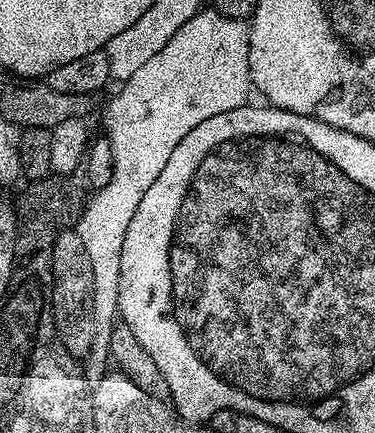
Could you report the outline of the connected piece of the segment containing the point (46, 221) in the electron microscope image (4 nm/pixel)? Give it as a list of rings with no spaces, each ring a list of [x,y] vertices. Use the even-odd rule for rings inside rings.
[[[106,137],[90,143],[85,157],[85,169],[87,174],[74,172],[62,176],[50,176],[43,178],[40,182],[35,182],[23,194],[23,199],[17,202],[18,229],[22,237],[39,238],[43,248],[50,248],[55,242],[55,236],[64,228],[78,223],[80,214],[83,213],[84,206],[87,205],[89,191],[92,189],[91,182],[98,183],[106,181],[111,177],[114,170],[114,156],[111,151],[111,144]]]

